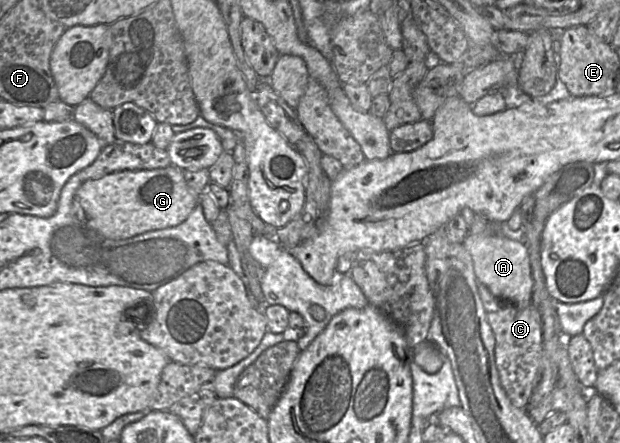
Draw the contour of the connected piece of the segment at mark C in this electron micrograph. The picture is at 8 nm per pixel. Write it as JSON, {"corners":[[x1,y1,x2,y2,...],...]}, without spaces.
{"corners":[[479,283,478,293,485,310,486,319,495,338,495,364,499,379,511,404,520,409,527,407,542,358,542,319,534,305,518,308,514,304,495,297]]}

